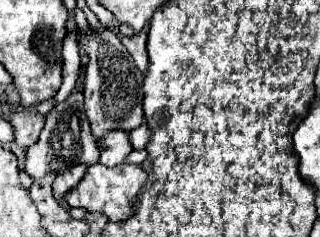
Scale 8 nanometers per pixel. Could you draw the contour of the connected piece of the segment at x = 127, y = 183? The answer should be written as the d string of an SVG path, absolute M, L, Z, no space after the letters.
M97 163L85 171L85 177L81 179L81 183L75 189L71 189L65 195L65 201L69 203L69 207L81 207L85 211L103 213L109 217L109 221L125 221L135 215L135 201L137 201L137 195L145 181L147 181L147 173L139 165L123 163L119 167L109 169L101 163Z

